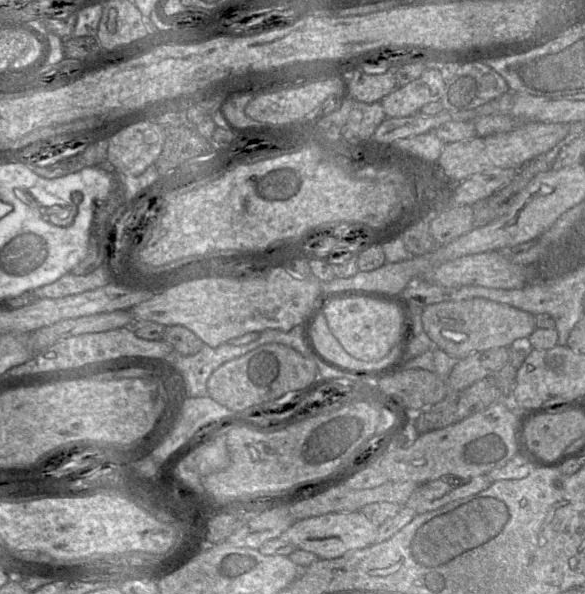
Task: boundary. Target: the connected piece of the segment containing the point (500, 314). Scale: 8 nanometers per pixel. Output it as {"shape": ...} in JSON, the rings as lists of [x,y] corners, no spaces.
{"shape":[[[482,298],[428,305],[422,312],[422,325],[436,347],[457,359],[465,358],[474,352],[509,347],[512,343],[527,341],[536,329],[533,314]]]}

